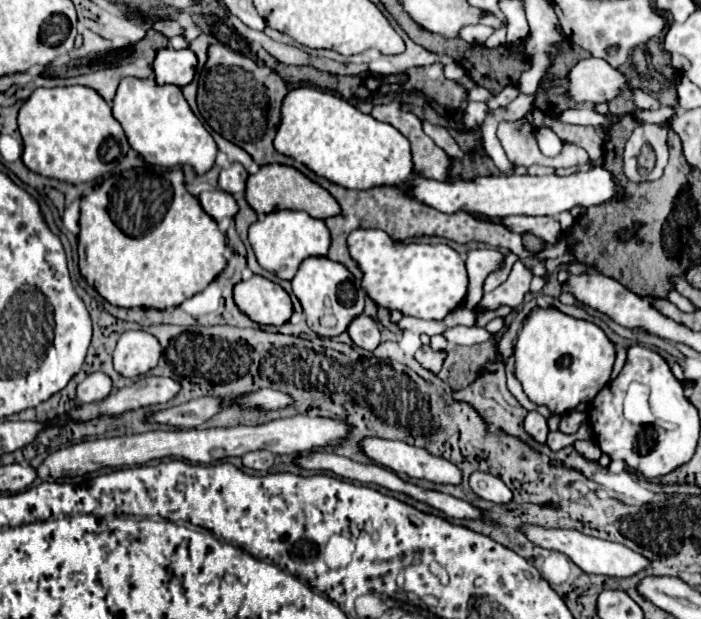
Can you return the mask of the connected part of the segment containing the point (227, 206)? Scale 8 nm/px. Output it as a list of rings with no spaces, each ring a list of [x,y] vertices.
[[[212,190],[212,192],[202,192],[198,196],[202,208],[216,220],[220,222],[222,218],[230,218],[236,216],[238,212],[238,204],[232,198],[232,194],[224,192],[224,190]]]

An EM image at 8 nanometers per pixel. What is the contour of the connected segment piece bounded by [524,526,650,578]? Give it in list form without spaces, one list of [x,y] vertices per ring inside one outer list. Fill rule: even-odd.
[[[524,526],[524,534],[538,546],[544,546],[544,548],[558,550],[558,552],[566,554],[574,564],[578,564],[588,574],[628,578],[628,576],[636,576],[636,574],[644,572],[646,568],[650,568],[650,560],[646,556],[630,550],[628,546],[618,544],[618,542],[600,540],[600,538],[594,538],[594,536],[586,536],[578,530],[546,530],[546,528],[540,528],[540,526]]]

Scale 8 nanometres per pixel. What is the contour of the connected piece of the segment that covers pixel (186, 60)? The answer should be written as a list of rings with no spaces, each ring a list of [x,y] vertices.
[[[164,48],[164,50],[158,50],[152,68],[158,84],[174,84],[182,88],[194,80],[196,64],[198,64],[198,58],[192,50]]]

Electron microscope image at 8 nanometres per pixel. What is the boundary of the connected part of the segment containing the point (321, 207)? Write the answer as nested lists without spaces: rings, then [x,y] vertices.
[[[266,164],[256,174],[250,174],[246,180],[246,200],[258,214],[268,214],[274,210],[304,210],[314,218],[330,218],[340,214],[338,202],[330,196],[328,190],[324,190],[320,184],[306,178],[300,170],[284,164]]]

